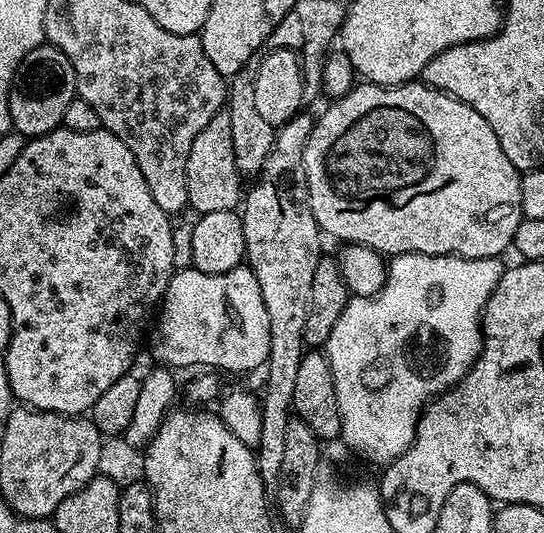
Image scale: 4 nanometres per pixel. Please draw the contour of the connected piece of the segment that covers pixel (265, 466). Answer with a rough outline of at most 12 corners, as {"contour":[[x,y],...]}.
{"contour":[[295,114],[241,202],[269,332],[254,447],[278,487],[321,231]]}

